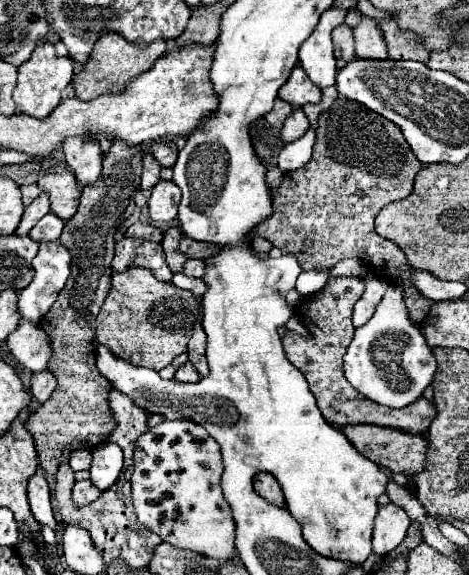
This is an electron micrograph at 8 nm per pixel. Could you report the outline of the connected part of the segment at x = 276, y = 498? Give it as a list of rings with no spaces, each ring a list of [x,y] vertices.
[[[259,472],[255,478],[253,478],[253,484],[255,484],[255,492],[259,496],[263,496],[265,500],[269,500],[271,504],[277,504],[277,506],[285,506],[285,498],[283,498],[283,492],[281,492],[281,486],[277,482],[277,478],[269,472]]]

